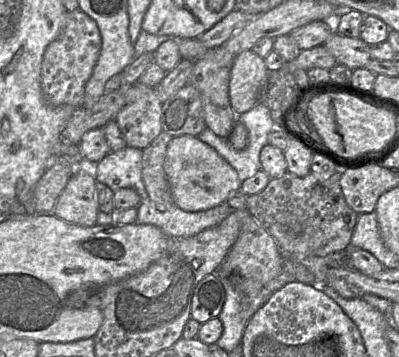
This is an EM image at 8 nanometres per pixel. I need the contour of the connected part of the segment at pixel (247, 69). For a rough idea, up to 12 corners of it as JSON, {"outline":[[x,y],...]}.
{"outline":[[252,50],[235,57],[229,99],[235,114],[261,101],[264,58]]}

